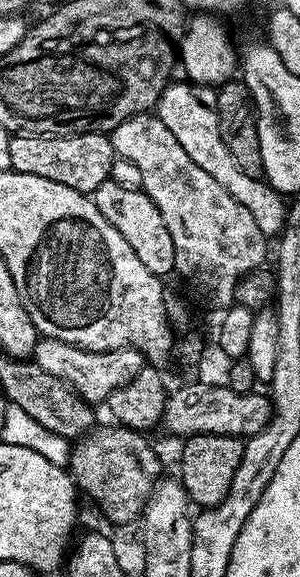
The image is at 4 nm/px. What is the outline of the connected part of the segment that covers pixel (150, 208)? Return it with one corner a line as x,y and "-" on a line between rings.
109,178
93,193
93,199
97,210
105,214
109,226
129,242
133,254
137,254
138,260
147,269
160,278
167,278
167,275
175,272
175,251
173,250
173,237
169,235
169,226
165,226
165,218
161,218
161,210
142,188
130,188
129,186
117,186

